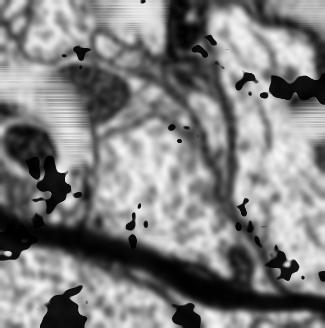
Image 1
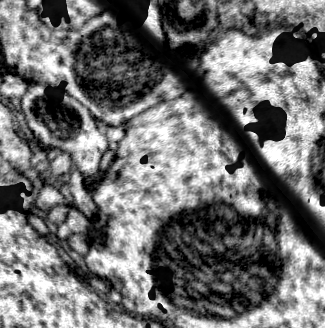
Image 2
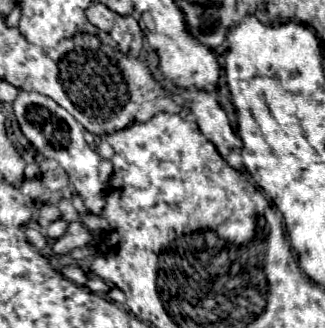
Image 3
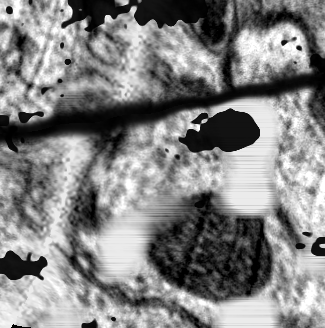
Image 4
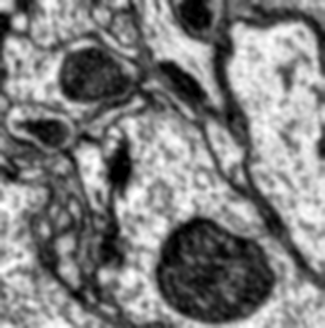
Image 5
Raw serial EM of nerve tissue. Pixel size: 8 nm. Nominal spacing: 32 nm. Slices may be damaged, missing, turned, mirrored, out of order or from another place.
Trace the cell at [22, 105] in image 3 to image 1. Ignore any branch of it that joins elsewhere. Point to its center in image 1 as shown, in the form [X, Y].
[29, 151]

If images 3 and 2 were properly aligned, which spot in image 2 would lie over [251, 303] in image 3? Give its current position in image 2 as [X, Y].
[266, 276]

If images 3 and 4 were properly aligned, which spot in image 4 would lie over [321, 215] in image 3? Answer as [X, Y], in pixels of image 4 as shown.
[302, 187]

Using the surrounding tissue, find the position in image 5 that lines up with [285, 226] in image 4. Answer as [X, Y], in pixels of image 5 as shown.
[295, 261]

